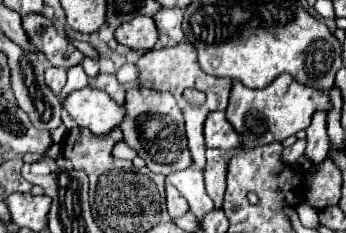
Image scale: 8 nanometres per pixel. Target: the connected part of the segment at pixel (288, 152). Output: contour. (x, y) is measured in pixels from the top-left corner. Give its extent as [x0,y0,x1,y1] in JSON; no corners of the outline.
[283,139,305,165]

